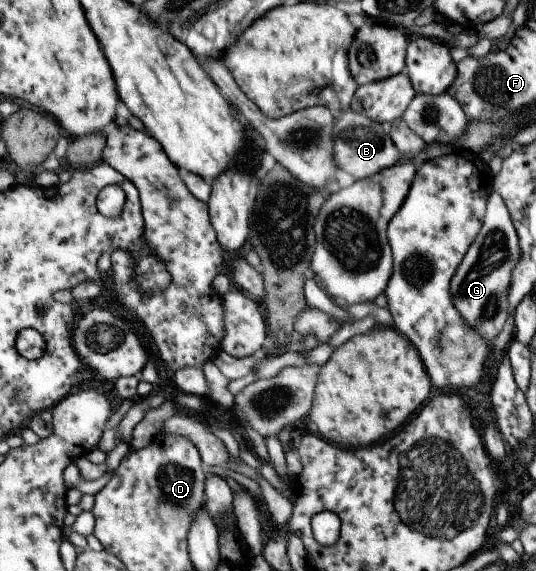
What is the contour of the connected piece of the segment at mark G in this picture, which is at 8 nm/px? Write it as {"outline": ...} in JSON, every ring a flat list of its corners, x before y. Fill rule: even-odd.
{"outline":[[493,190,488,197,482,222,474,242,470,244,454,271,449,282,449,293,452,306,459,312,462,320,468,323,486,344,491,345,502,330,508,315,507,288,511,279,511,268,519,259,519,246,508,209]]}

